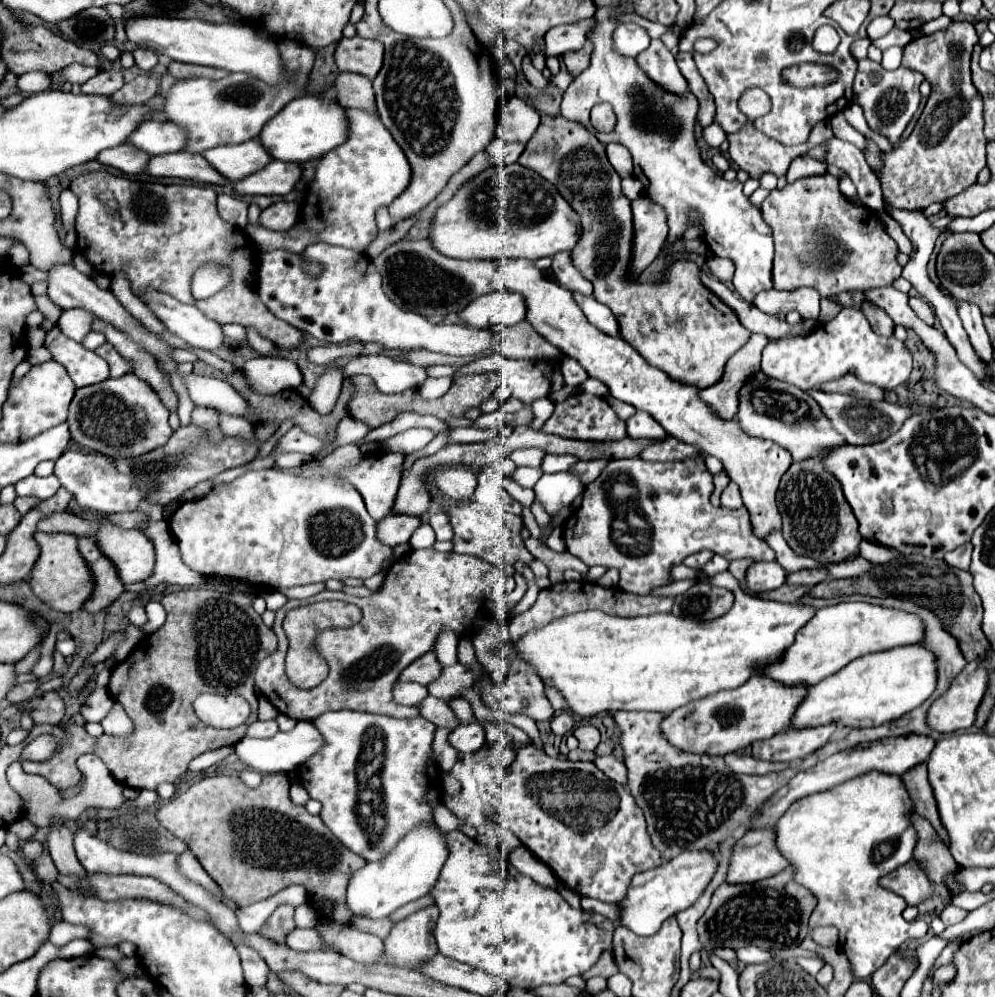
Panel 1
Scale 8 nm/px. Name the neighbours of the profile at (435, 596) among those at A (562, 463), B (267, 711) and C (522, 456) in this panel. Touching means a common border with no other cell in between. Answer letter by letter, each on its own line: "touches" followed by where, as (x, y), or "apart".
A: apart
B: touches (270, 702)
C: apart

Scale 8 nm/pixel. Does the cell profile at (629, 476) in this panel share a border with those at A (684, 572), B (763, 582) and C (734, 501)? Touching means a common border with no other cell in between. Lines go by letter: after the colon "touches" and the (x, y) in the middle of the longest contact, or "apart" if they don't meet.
A: touches (670, 570)
B: touches (764, 560)
C: touches (731, 508)

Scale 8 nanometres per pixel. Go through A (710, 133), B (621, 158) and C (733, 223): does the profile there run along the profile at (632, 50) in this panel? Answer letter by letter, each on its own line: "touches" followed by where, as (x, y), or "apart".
A: apart
B: apart
C: touches (615, 49)

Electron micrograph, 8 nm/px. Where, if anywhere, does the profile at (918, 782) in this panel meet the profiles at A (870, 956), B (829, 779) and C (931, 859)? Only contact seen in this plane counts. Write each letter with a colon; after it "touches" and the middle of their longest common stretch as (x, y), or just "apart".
A: touches (907, 792)
B: touches (913, 766)
C: touches (932, 826)

